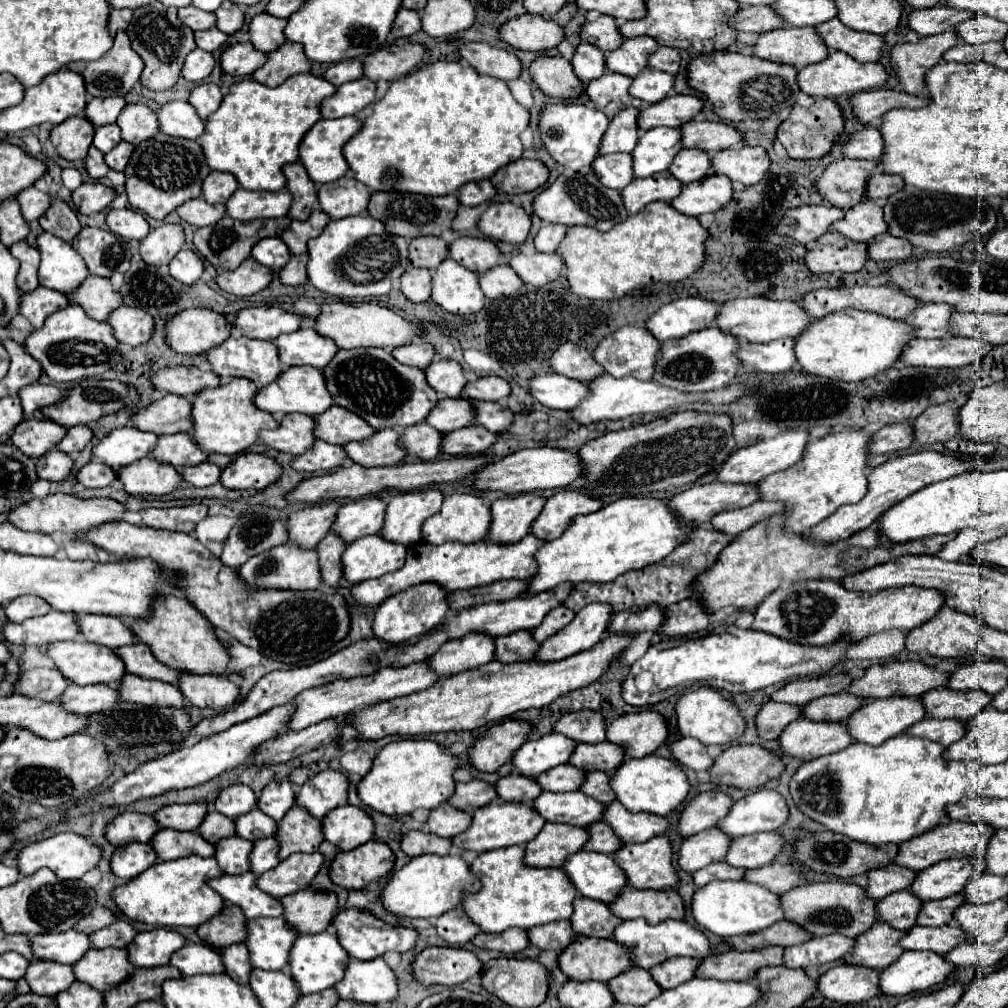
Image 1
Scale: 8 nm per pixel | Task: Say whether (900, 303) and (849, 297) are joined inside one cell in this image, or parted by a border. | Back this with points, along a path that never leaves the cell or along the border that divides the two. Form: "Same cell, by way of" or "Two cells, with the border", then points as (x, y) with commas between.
Same cell, by way of (875, 296)

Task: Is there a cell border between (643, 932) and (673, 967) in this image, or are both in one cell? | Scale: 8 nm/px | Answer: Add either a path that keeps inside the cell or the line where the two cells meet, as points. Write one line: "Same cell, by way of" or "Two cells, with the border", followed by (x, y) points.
Two cells, with the border (650, 971), (654, 966), (660, 965), (662, 962), (664, 962), (664, 960), (668, 960), (668, 958), (673, 957), (690, 957), (697, 958), (701, 961)

